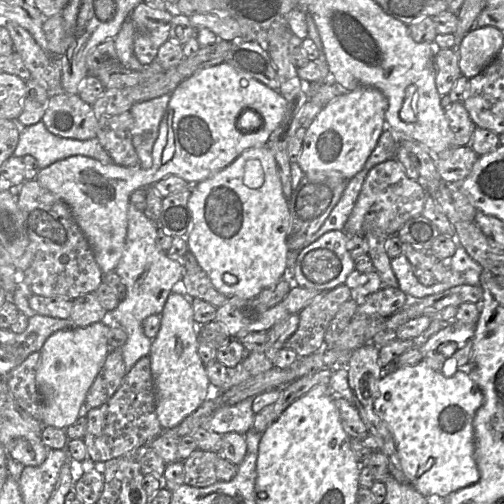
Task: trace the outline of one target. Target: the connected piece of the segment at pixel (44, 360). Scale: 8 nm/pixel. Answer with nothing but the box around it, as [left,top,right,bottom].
[36,322,110,430]

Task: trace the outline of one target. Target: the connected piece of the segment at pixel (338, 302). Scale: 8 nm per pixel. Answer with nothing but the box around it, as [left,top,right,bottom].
[284,284,352,357]

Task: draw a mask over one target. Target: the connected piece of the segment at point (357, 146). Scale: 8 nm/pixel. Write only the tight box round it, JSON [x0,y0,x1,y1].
[297,86,388,181]

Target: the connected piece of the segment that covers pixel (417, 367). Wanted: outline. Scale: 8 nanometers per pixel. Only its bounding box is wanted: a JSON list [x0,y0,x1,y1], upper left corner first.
[374,358,484,498]

